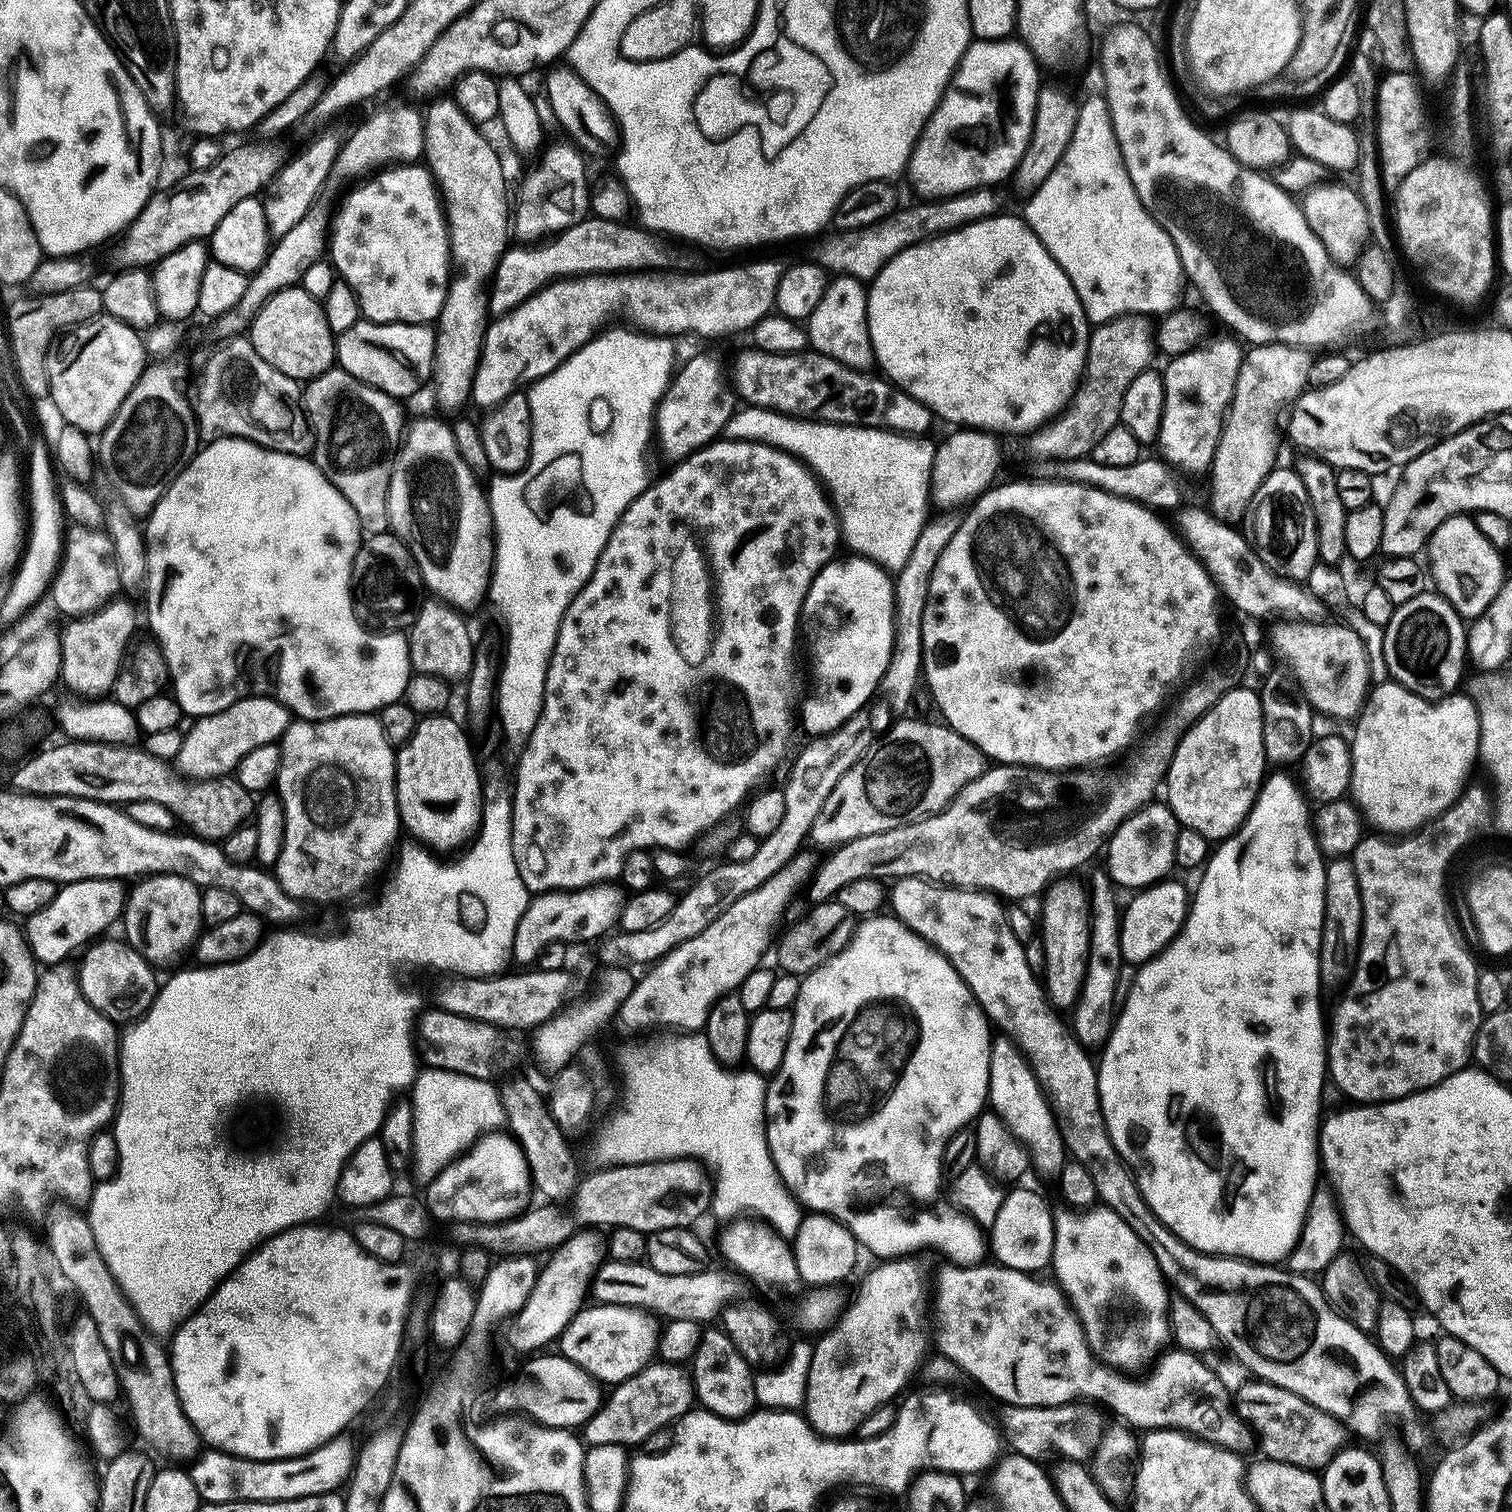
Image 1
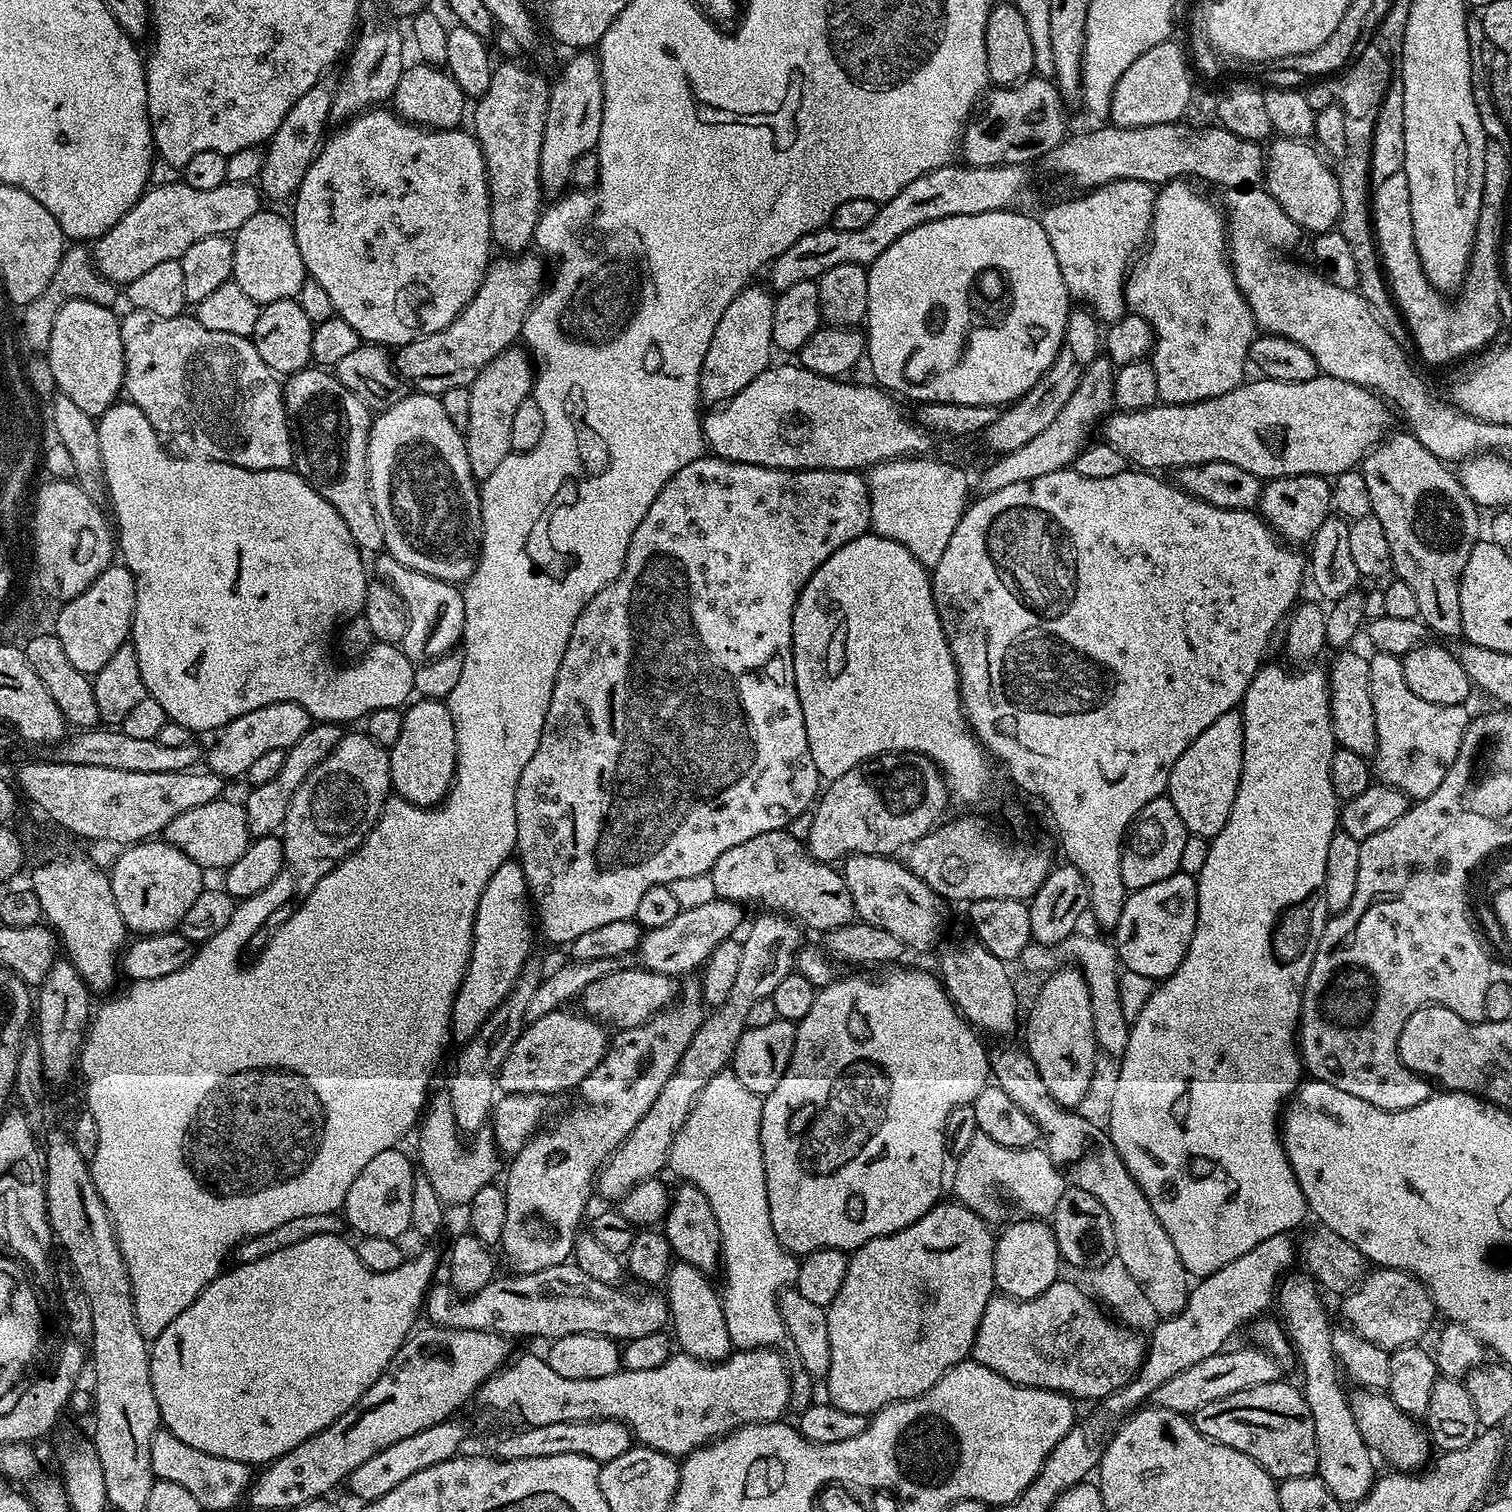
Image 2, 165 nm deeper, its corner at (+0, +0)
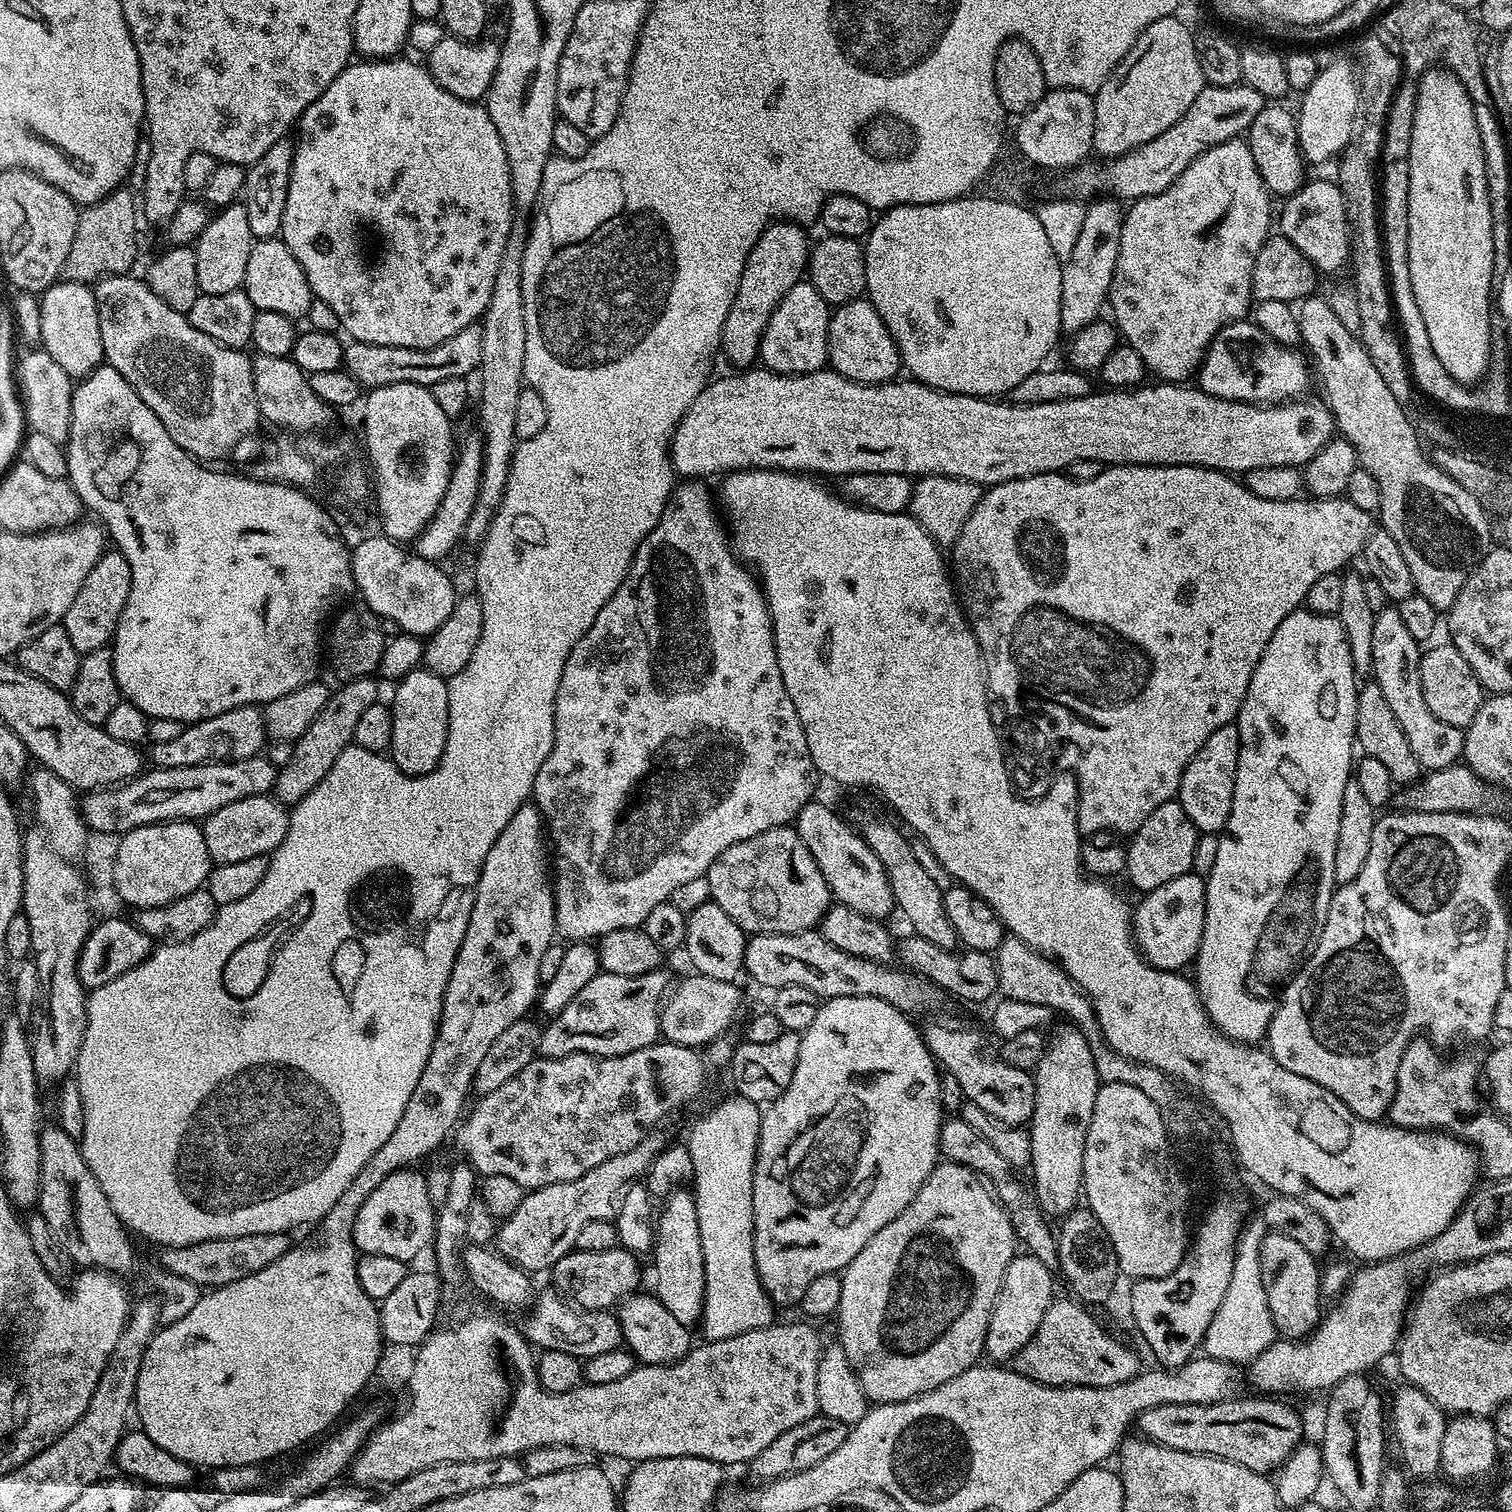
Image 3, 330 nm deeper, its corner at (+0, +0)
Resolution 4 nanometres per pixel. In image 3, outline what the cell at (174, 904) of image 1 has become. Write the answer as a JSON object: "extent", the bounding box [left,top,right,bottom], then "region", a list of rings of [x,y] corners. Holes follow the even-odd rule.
{"extent":[114,820,214,910],"region":[[[162,820],[158,824],[147,824],[146,826],[138,826],[136,829],[130,829],[128,832],[120,836],[120,845],[118,846],[117,858],[114,859],[114,886],[117,887],[118,894],[123,898],[125,905],[129,909],[139,910],[141,908],[153,908],[154,906],[166,906],[166,902],[174,902],[178,898],[182,898],[186,894],[190,894],[194,890],[205,887],[209,872],[212,871],[214,865],[210,854],[206,850],[206,838],[204,837],[203,827],[194,820]]]}

